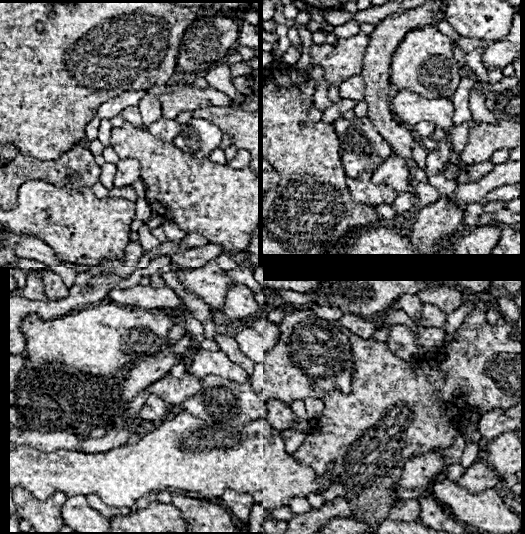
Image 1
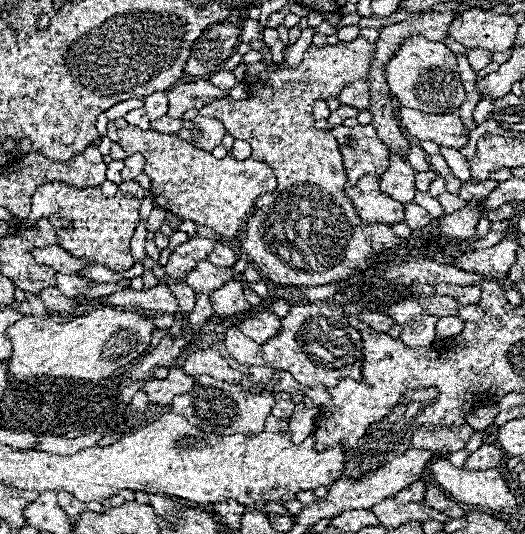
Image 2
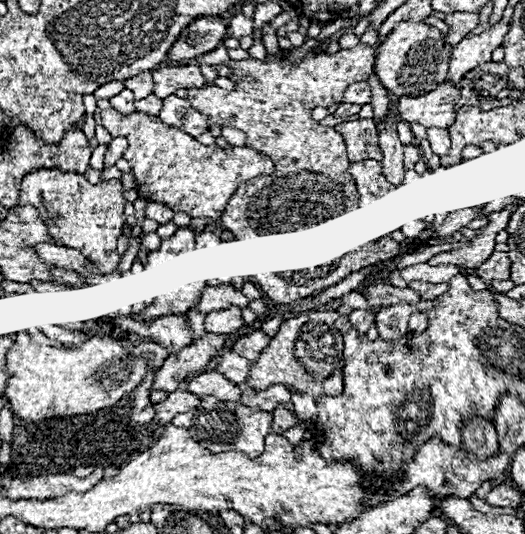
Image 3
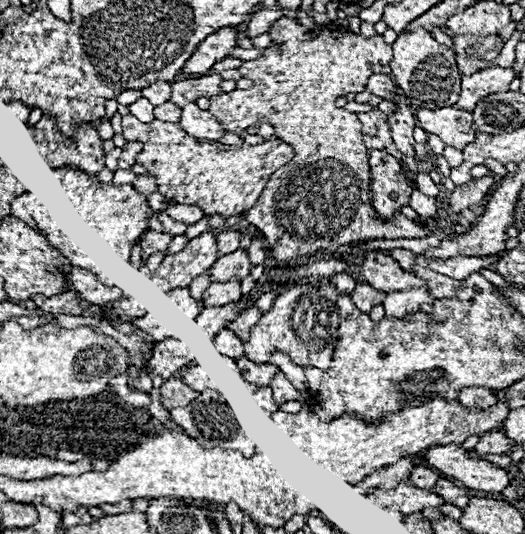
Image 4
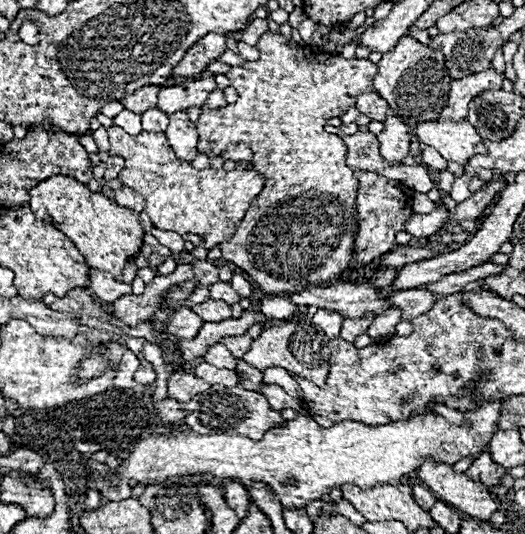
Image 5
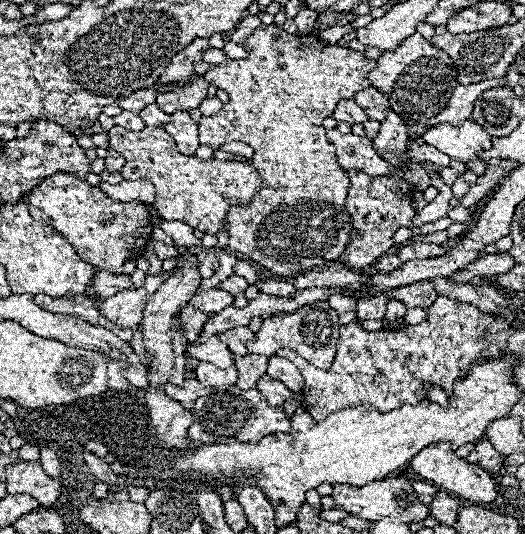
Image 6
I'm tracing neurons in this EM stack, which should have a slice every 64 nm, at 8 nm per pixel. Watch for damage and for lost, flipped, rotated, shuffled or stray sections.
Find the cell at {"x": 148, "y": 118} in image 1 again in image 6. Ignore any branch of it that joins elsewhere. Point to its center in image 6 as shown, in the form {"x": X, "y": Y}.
{"x": 136, "y": 102}

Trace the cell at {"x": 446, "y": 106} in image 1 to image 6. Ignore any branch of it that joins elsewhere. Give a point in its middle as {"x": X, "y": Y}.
{"x": 463, "y": 143}

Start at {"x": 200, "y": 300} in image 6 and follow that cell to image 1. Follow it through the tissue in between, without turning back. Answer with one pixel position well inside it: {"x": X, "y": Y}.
{"x": 240, "y": 304}

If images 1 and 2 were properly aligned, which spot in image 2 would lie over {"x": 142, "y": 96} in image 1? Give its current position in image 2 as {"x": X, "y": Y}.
{"x": 151, "y": 96}

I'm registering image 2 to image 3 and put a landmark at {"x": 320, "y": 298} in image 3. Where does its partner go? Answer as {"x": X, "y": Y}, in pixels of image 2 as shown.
{"x": 325, "y": 293}

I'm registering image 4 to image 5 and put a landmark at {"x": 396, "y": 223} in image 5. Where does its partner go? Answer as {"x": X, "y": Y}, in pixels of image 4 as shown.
{"x": 403, "y": 201}

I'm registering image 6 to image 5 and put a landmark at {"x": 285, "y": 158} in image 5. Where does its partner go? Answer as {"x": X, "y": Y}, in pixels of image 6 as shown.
{"x": 283, "y": 159}

